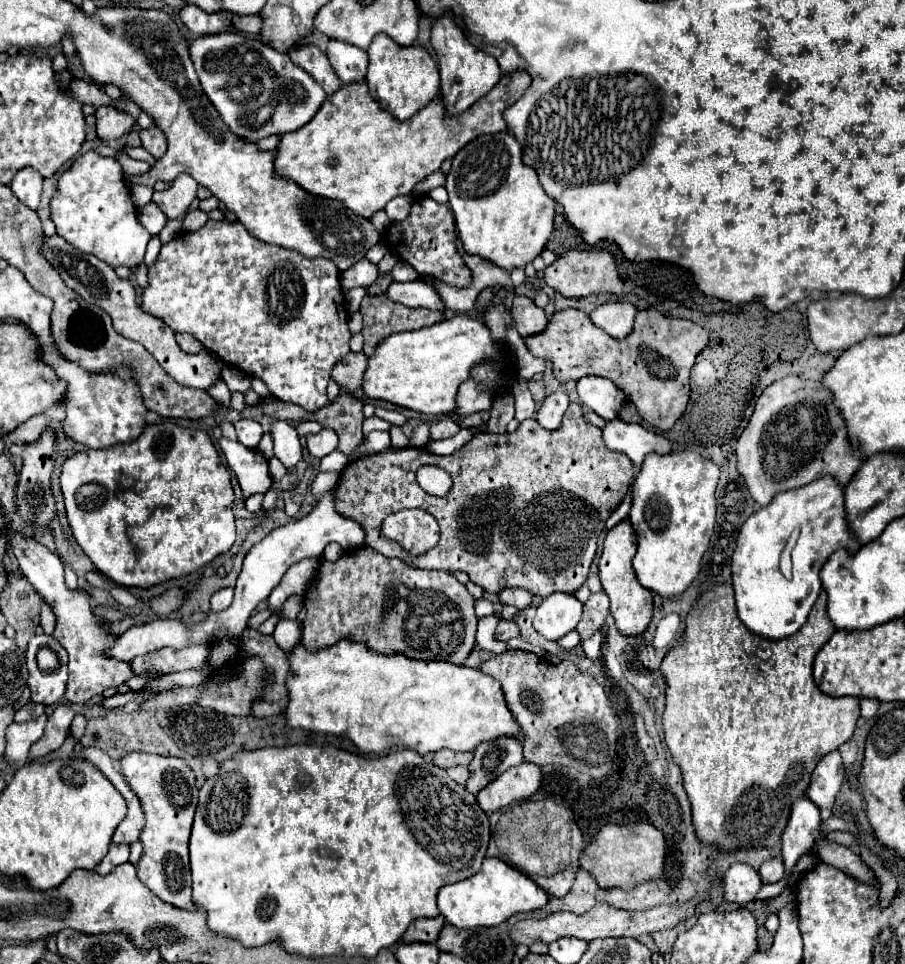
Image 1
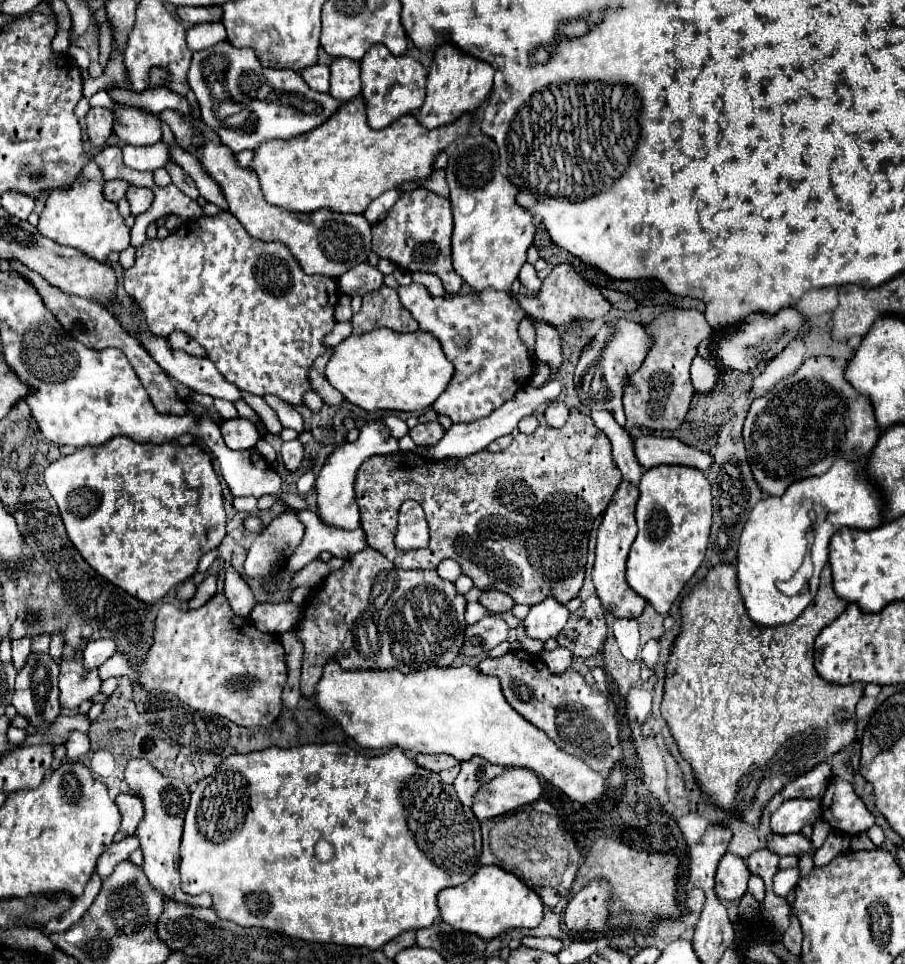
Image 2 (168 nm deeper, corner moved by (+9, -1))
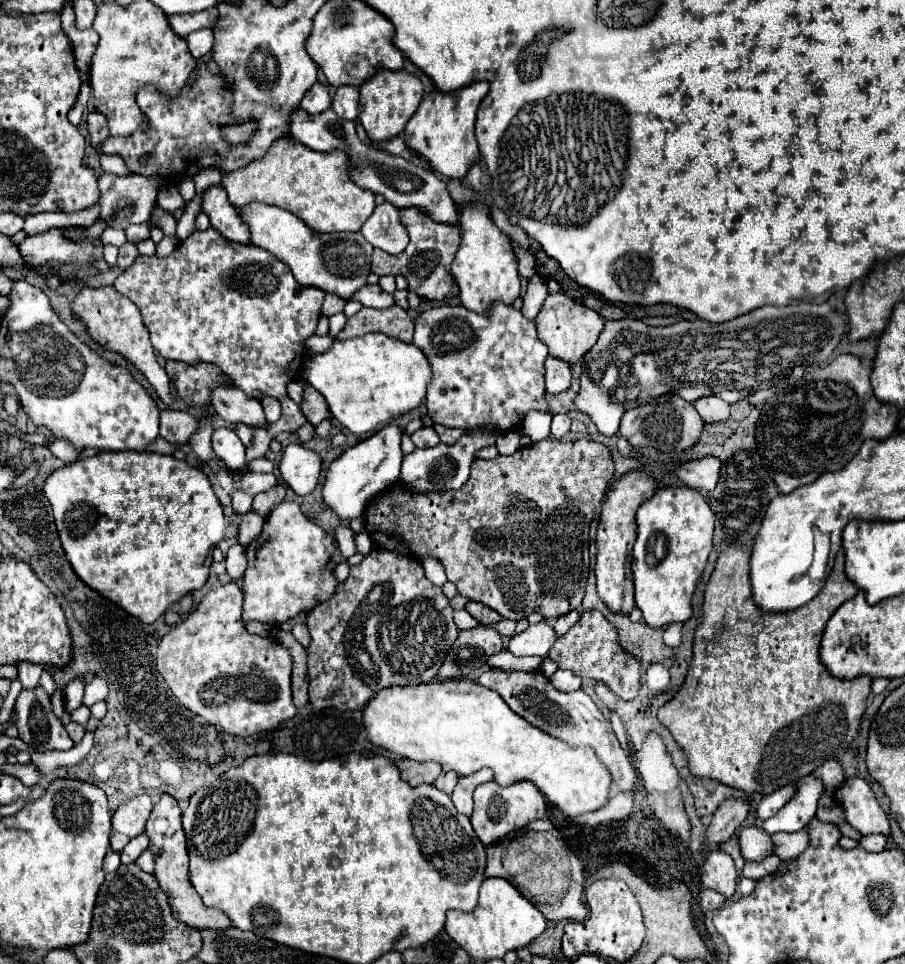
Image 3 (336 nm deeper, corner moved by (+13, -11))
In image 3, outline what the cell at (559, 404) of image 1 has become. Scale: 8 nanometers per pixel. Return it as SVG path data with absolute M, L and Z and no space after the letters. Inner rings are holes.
M553 415L551 435L555 439L561 439L565 433L569 433L569 427L571 427L571 417L569 415Z

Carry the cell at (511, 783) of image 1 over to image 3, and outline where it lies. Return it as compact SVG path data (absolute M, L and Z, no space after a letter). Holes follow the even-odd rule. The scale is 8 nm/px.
M495 781L483 783L475 789L475 809L471 815L471 825L485 847L499 843L507 835L527 827L535 819L543 819L547 811L547 801L543 793L533 783L513 783L509 787L499 787Z

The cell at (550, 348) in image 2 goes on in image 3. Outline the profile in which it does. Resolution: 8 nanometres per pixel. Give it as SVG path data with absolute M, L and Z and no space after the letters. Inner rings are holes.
M547 357L545 369L547 369L545 383L547 383L547 391L551 395L559 395L571 387L571 369L567 363L563 363L561 359L555 359L555 357Z

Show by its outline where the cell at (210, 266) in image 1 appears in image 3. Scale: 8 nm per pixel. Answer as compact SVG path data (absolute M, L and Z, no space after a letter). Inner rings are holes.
M209 227L207 231L193 231L185 241L181 241L177 245L177 249L169 255L169 257L145 257L145 255L139 255L135 259L135 263L125 269L113 283L113 287L125 295L127 299L131 299L137 309L141 311L143 315L143 323L147 325L147 331L151 335L151 345L153 349L157 349L157 353L165 359L175 359L175 361L183 361L187 365L197 365L197 363L213 363L217 365L225 375L231 377L231 381L235 383L235 387L239 387L241 391L247 393L247 397L253 397L253 393L259 389L275 399L283 399L287 397L287 383L295 377L295 369L303 365L303 359L305 359L305 347L303 347L303 341L307 337L311 337L315 333L315 327L317 327L317 321L321 317L321 303L323 303L323 297L325 293L315 289L315 287L303 287L295 281L291 269L281 263L275 255L271 255L269 251L261 249L261 247L255 247L255 245L241 245L241 243L233 243L229 239L225 239L219 231L215 231L213 227Z

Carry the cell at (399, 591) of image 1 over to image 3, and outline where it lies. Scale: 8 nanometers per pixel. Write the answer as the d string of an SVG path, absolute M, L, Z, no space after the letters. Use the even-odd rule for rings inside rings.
M387 549L371 551L359 565L351 567L351 575L339 585L337 595L333 595L333 597L331 597L329 601L325 601L325 603L319 603L315 609L311 609L311 611L307 613L307 629L309 629L309 633L311 633L311 645L309 645L309 649L307 649L309 701L311 701L311 705L317 707L317 709L333 707L333 709L339 709L339 711L361 709L369 699L375 697L377 691L387 689L387 687L391 687L391 685L401 685L401 687L403 687L403 685L429 683L429 681L437 675L437 671L439 671L439 667L441 667L441 663L443 663L443 659L445 659L451 643L457 639L457 633L459 633L457 627L455 627L455 623L453 623L453 609L449 607L449 599L443 595L441 587L433 585L433 583L425 577L423 567L421 567L415 559L397 555L397 553L387 551Z

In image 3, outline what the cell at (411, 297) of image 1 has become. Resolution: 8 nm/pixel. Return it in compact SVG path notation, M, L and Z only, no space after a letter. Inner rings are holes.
M499 303L499 311L487 315L477 315L463 305L441 305L427 309L415 321L413 345L423 351L431 365L431 381L427 387L427 411L433 423L445 427L457 427L463 431L491 429L497 433L517 429L529 411L549 413L549 403L545 399L545 359L547 345L539 341L535 323L527 319L521 311L511 305Z

